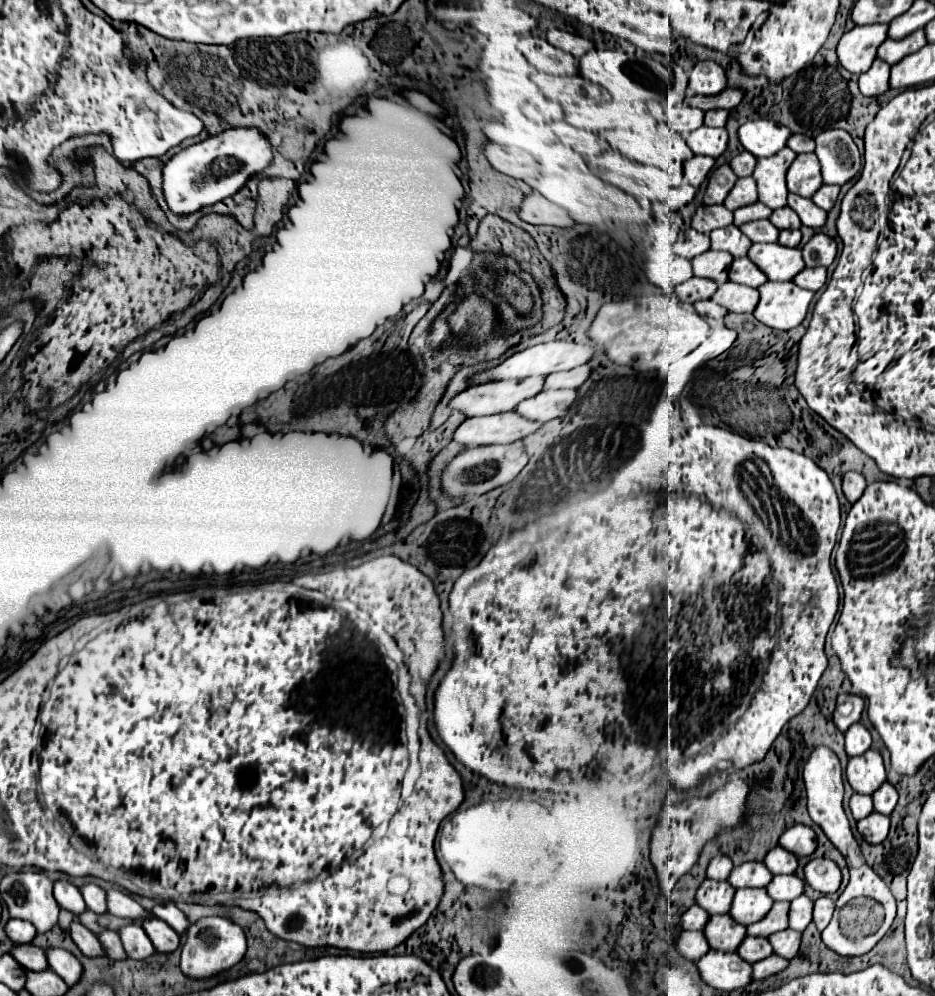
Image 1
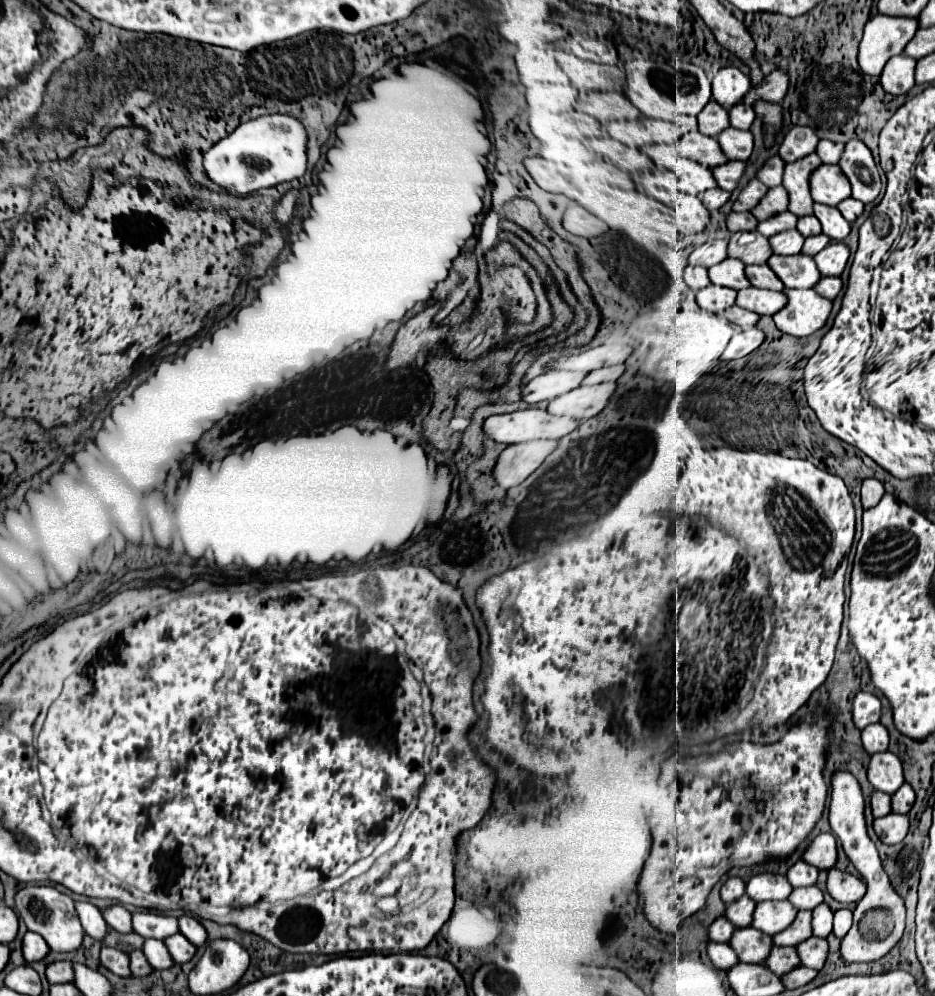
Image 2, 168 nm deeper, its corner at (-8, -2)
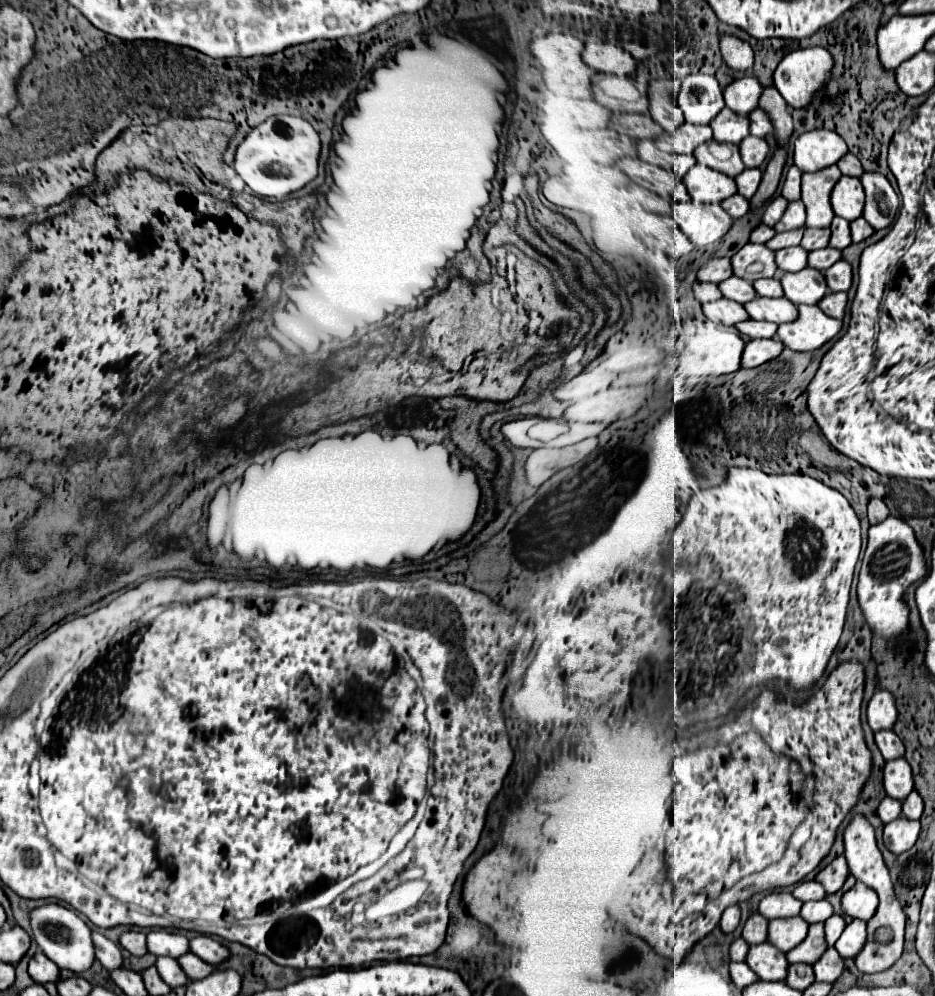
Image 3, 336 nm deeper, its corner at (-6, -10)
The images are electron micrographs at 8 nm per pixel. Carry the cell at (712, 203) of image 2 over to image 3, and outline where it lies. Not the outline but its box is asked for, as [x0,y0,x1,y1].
[722,194,750,218]

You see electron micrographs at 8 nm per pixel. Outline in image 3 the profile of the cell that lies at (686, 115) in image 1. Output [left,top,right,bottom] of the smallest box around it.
[710,108,748,144]

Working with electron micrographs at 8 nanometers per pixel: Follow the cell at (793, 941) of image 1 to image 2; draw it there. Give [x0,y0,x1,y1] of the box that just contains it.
[796,938,828,970]

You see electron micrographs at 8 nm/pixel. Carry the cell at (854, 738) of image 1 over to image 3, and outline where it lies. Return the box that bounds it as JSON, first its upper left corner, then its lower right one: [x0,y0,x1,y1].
[874,730,904,760]

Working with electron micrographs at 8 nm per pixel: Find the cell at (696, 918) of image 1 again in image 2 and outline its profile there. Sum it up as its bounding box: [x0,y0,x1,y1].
[710,918,734,944]

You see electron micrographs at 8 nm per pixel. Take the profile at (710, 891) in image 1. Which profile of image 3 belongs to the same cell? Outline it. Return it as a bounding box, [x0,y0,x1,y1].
[742,912,768,944]

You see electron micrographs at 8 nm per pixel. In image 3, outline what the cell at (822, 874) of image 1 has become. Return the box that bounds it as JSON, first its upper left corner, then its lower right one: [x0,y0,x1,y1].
[842,882,878,920]

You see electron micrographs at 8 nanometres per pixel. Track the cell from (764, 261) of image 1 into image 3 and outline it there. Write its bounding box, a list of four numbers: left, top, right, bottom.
[780,268,828,304]

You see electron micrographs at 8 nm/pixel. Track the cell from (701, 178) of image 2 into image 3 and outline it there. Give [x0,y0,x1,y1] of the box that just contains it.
[684,164,736,204]

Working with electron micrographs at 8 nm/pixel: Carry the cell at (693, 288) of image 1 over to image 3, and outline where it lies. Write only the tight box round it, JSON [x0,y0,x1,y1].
[702,298,748,326]

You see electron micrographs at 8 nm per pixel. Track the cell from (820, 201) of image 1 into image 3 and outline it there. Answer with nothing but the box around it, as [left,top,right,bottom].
[850,218,874,242]

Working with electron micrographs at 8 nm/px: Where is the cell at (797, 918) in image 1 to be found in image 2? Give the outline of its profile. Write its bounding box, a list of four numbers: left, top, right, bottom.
[812,904,834,938]

